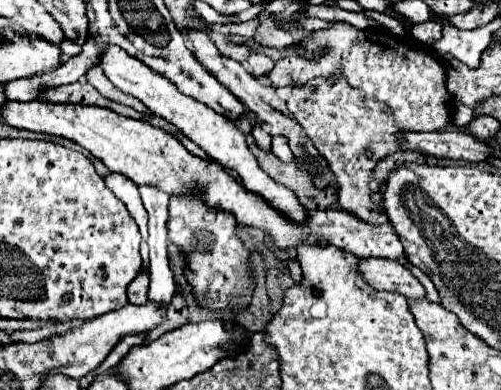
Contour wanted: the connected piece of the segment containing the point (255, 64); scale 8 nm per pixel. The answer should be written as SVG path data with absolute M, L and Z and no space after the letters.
M250 51L248 63L250 63L250 69L252 69L252 73L254 73L256 77L268 73L268 71L274 67L272 59L270 59L266 53L262 53L262 51Z

